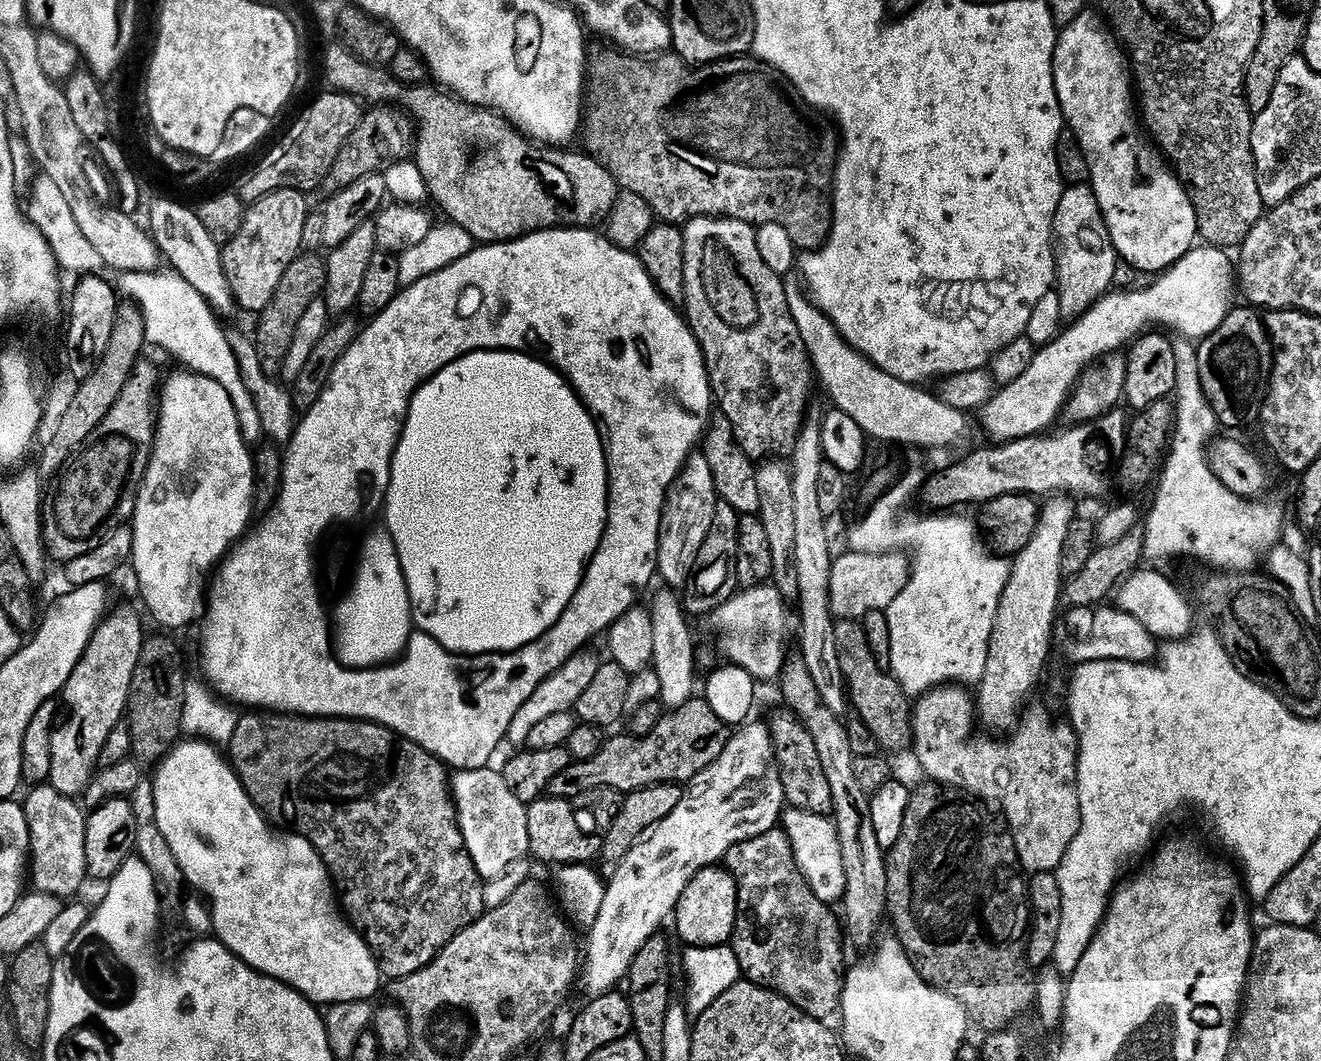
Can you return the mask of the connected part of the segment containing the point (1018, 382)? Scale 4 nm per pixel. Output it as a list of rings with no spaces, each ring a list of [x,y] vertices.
[[[1199,245],[1193,247],[1178,263],[1173,264],[1167,272],[1161,273],[1155,280],[1154,284],[1140,290],[1128,290],[1126,292],[1116,292],[1117,290],[1109,291],[1107,295],[1099,300],[1088,312],[1086,315],[1079,318],[1079,320],[1071,323],[1066,329],[1063,329],[1058,337],[1053,339],[1050,343],[1043,345],[1036,353],[1036,356],[1031,360],[1029,369],[1022,374],[1021,378],[1015,379],[1013,383],[1007,384],[1004,387],[999,389],[999,392],[986,403],[985,406],[980,410],[980,415],[982,415],[982,424],[985,430],[996,440],[1002,442],[1008,442],[1010,440],[1023,440],[1028,436],[1041,435],[1045,433],[1049,428],[1048,426],[1052,425],[1054,420],[1063,413],[1066,404],[1070,400],[1077,384],[1079,383],[1082,375],[1090,368],[1092,365],[1095,365],[1098,361],[1101,361],[1103,358],[1119,353],[1122,349],[1125,349],[1128,345],[1131,345],[1132,341],[1143,335],[1143,332],[1149,328],[1156,328],[1159,326],[1164,326],[1160,324],[1167,324],[1167,326],[1172,329],[1173,333],[1177,335],[1184,335],[1193,340],[1204,339],[1205,336],[1215,335],[1222,324],[1226,319],[1229,319],[1231,315],[1231,310],[1234,306],[1234,301],[1232,301],[1232,292],[1235,293],[1236,290],[1236,270],[1234,267],[1234,262],[1229,258],[1231,256],[1225,249],[1215,248],[1212,245]]]

